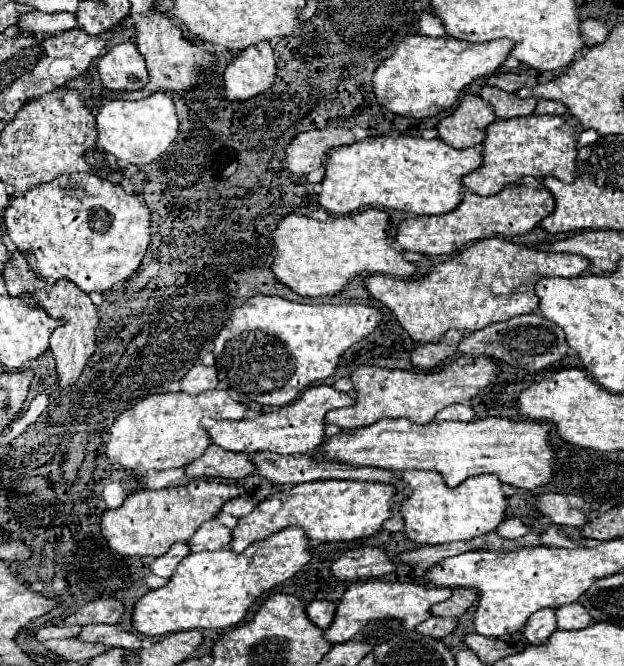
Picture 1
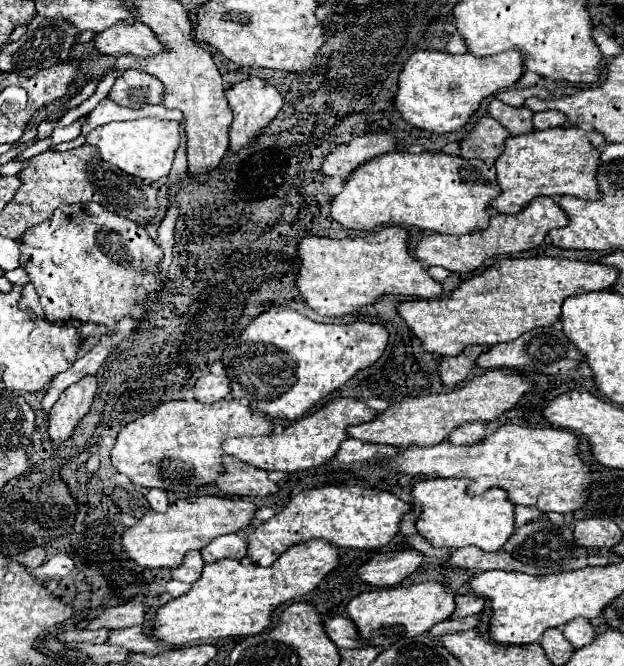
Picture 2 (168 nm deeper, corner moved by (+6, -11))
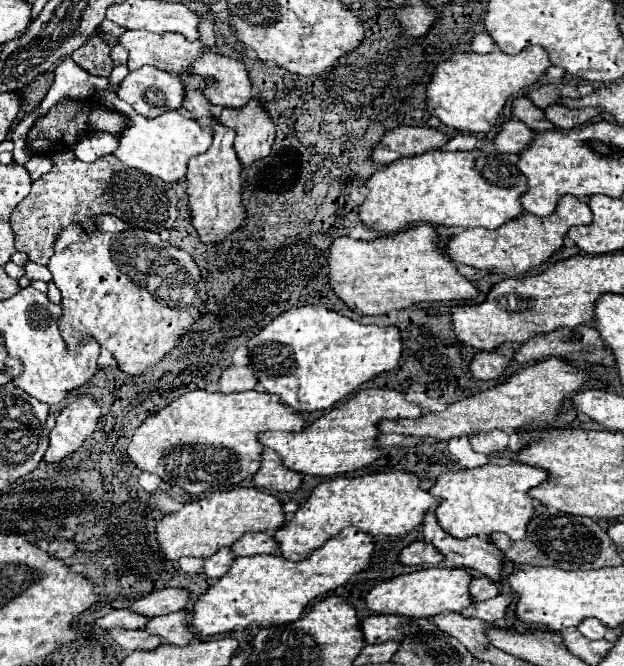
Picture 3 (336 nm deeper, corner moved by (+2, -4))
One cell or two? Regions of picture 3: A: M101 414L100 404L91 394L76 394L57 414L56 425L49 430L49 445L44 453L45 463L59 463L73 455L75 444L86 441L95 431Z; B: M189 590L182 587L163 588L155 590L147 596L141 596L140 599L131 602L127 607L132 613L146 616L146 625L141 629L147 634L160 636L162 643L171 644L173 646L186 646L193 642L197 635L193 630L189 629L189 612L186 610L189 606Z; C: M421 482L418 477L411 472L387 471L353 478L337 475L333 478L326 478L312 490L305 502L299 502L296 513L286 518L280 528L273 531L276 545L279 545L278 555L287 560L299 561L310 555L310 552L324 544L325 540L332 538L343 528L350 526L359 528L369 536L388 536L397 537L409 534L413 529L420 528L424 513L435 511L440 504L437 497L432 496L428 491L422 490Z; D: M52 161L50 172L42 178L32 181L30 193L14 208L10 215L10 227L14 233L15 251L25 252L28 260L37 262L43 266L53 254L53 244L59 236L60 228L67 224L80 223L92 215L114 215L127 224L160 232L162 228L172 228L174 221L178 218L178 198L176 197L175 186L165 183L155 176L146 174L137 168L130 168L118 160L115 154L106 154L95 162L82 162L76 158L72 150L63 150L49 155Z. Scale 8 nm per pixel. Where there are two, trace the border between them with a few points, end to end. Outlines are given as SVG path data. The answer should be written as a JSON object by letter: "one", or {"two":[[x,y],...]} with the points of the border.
{"A":"one","B":{"two":[[185,610],[171,611],[147,619]]},"C":"one","D":"one"}

